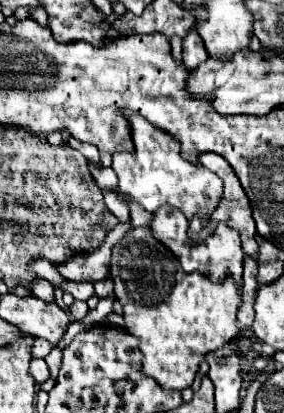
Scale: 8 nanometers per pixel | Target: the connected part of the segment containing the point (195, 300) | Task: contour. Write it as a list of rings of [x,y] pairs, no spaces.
[[[147,228],[127,234],[113,248],[111,278],[115,282],[115,296],[125,310],[125,328],[141,340],[143,372],[153,376],[165,390],[183,390],[191,386],[203,356],[233,340],[239,332],[235,312],[241,304],[241,288],[237,282],[233,282],[233,278],[225,278],[225,282],[211,282],[205,278],[205,274],[183,272],[171,250],[157,242],[157,238],[153,238]]]

